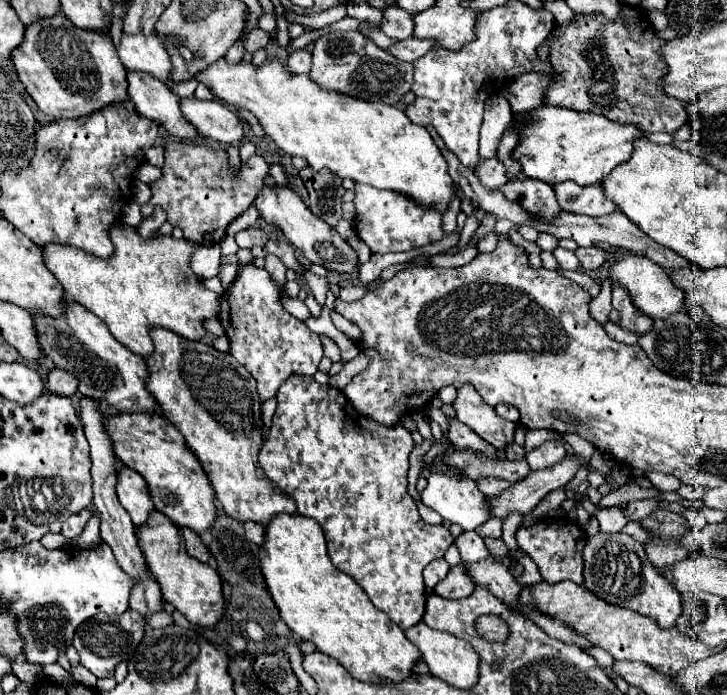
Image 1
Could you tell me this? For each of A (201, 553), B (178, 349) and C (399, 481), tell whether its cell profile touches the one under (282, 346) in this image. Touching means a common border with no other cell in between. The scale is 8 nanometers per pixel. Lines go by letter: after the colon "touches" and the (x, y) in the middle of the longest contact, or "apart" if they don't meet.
A: apart
B: touches (249, 372)
C: touches (288, 379)

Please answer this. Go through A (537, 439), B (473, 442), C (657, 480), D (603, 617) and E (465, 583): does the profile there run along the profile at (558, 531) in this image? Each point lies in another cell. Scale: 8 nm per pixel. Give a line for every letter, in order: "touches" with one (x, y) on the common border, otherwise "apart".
A: apart
B: apart
C: apart
D: touches (564, 580)
E: apart

